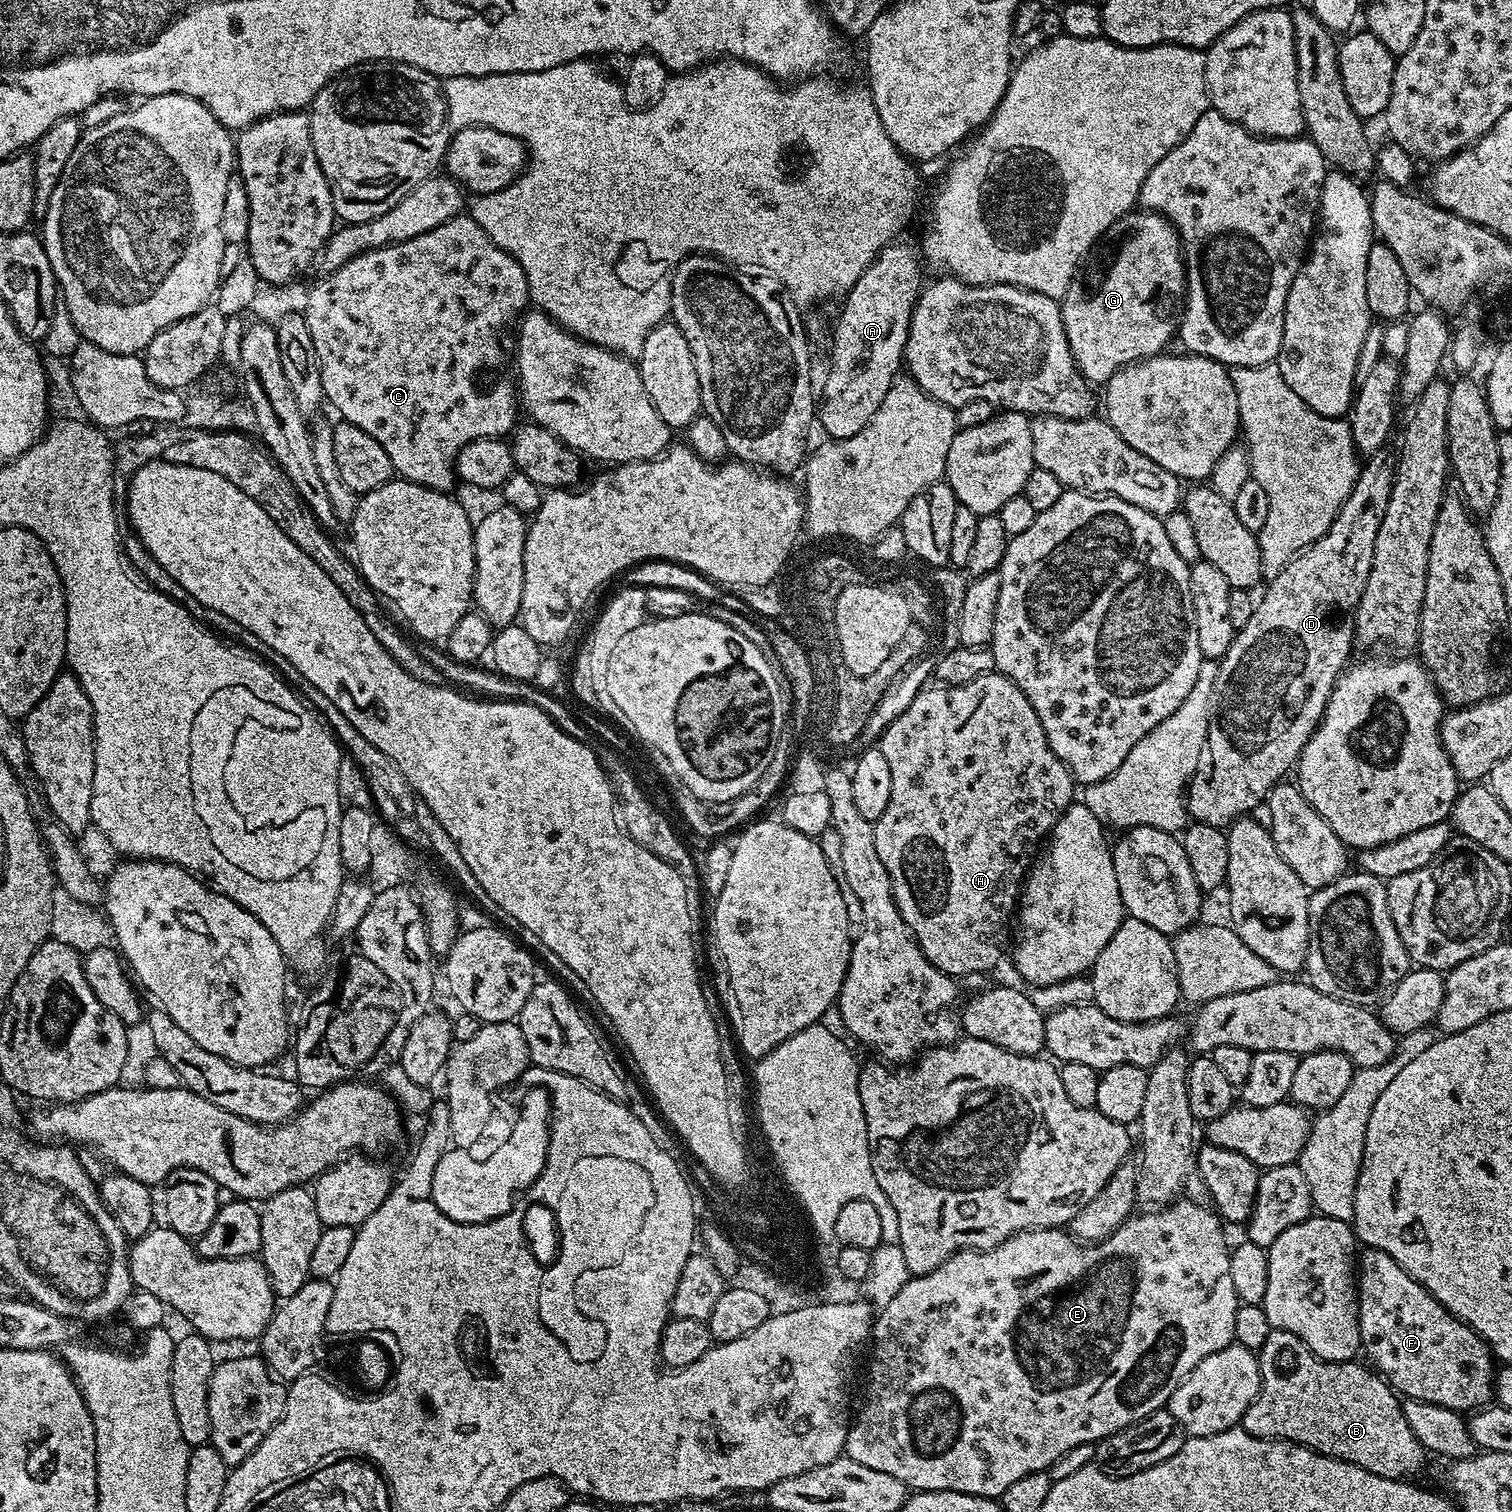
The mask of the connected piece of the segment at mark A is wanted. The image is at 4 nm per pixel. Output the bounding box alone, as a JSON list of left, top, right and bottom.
[818,242,922,440]

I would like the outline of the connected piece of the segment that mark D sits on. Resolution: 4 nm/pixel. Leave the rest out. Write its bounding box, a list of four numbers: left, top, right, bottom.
[1186,464,1394,829]

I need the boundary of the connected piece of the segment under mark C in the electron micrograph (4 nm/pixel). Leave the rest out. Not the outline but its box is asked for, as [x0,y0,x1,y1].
[303,214,528,493]

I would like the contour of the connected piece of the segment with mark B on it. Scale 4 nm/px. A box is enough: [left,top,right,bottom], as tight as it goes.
[1242,1328,1426,1481]

